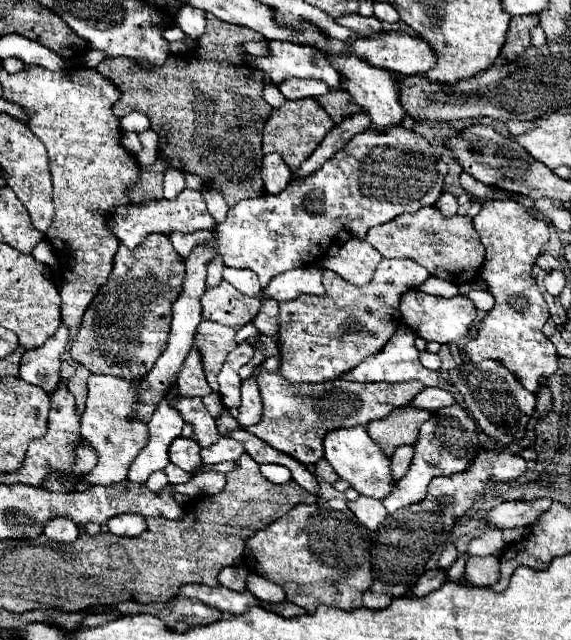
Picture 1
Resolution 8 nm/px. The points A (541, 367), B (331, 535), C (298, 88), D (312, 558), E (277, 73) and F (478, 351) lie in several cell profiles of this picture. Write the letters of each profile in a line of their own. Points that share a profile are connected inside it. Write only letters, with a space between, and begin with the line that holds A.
A F
B D
C
E

